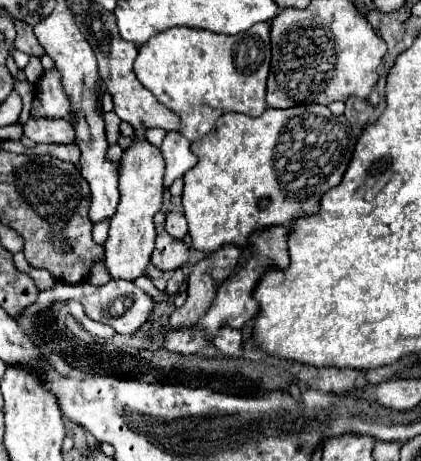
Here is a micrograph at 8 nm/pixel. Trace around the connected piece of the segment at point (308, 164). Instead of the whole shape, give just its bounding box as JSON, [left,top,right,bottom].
[181,105,357,253]

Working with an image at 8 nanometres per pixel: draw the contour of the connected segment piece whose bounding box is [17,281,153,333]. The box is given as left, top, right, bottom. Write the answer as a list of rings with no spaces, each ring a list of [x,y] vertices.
[[[109,281],[107,285],[101,285],[101,287],[91,285],[91,283],[79,283],[79,285],[57,283],[53,289],[40,292],[37,301],[21,311],[21,315],[17,317],[17,323],[23,323],[25,319],[35,317],[37,313],[45,311],[55,301],[67,301],[67,299],[79,301],[85,307],[85,315],[89,319],[113,327],[115,333],[133,333],[133,331],[137,331],[149,319],[149,313],[153,309],[153,299],[145,291],[135,287],[131,281]]]

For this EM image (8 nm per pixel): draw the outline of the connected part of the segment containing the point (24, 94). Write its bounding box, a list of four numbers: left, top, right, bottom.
[13,78,34,125]

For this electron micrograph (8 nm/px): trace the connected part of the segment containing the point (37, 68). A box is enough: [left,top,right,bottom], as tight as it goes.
[24,56,43,84]

